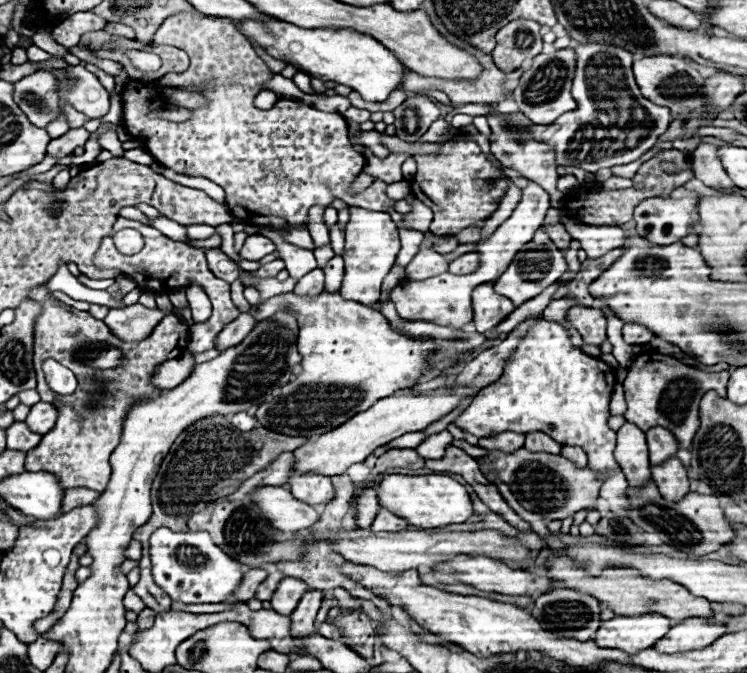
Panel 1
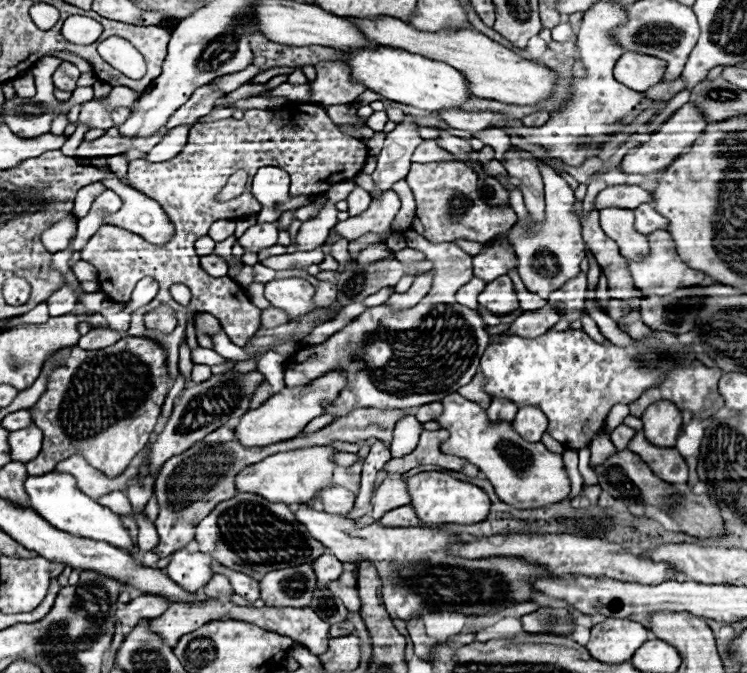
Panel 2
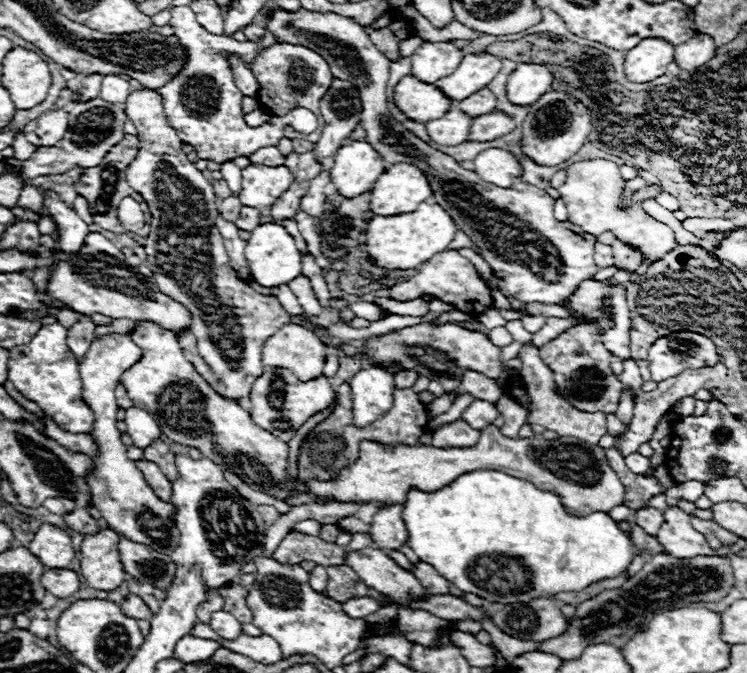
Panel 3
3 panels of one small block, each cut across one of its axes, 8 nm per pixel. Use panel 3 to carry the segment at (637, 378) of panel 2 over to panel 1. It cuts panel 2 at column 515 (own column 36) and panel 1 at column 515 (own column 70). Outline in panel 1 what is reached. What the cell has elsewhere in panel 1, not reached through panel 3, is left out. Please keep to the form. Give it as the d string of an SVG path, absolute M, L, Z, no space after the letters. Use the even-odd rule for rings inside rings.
M540 318L506 362L500 380L482 388L468 410L464 410L452 424L478 438L504 430L522 434L540 430L560 444L582 446L588 454L590 468L600 472L616 470L602 482L604 490L600 488L600 496L610 502L612 512L625 517L631 508L625 492L628 484L612 454L616 448L616 432L608 428L608 402L614 384L616 374L606 362L586 356L582 350L572 346L566 328Z

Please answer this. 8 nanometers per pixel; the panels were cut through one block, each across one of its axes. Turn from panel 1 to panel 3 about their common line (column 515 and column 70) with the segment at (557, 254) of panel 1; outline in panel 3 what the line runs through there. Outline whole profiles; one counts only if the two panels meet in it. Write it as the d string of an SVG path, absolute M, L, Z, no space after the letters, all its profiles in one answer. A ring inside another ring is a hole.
M90 232L86 238L86 246L76 256L66 256L62 252L62 260L52 270L48 282L48 296L68 302L80 314L104 314L110 318L130 318L140 320L148 318L172 332L188 330L192 324L192 314L188 308L170 296L162 294L154 284L144 280L138 268L128 266L124 254L102 234ZM110 252L116 252L114 256Z

